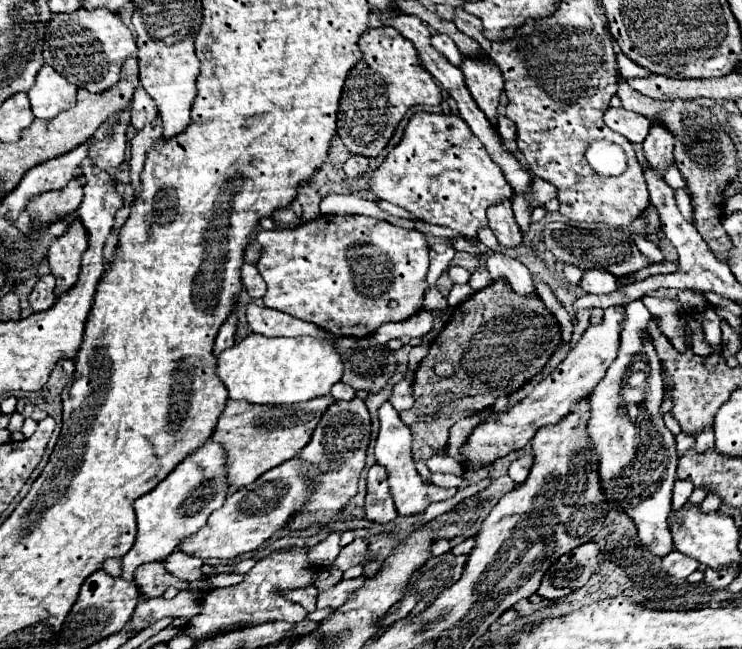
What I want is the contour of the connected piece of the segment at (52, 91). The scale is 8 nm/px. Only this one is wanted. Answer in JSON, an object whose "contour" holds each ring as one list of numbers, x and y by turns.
{"contour":[[44,65,28,91,34,117,52,119,58,113,74,107,76,89,76,85,70,85,62,75,54,73,50,65]]}

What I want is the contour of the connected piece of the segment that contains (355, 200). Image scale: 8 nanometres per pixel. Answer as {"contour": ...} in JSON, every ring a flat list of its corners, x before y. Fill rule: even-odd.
{"contour":[[330,193,326,197,322,197,320,201,320,213,322,215,340,215,340,213,364,213,364,215,372,215,372,217,378,217,378,219,384,219,384,221,390,221,390,223,398,223,406,229,414,229,414,225,406,219,400,219,400,217,392,217,392,215,386,215,384,211,380,211,372,201,366,201,366,199,360,199,356,195,336,195,336,193]]}

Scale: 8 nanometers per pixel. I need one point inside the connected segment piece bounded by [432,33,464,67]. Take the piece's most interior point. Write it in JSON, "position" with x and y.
{"position":[445,45]}

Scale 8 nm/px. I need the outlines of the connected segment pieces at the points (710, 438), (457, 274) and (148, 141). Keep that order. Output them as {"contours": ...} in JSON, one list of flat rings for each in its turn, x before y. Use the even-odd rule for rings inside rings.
{"contours":[[[710,427,696,437,696,443,694,443,692,449,698,451,698,453,704,453,704,449,708,449,708,447,710,447,710,449,714,447,714,433,712,433]],[[449,266,448,275,454,284,465,284,468,282,471,273,460,266]],[[146,125,142,131,138,131,132,139,130,139,130,185,134,189,134,199,138,197,140,191,140,171,144,165,144,157,146,153,152,149,154,141,158,141,162,137,162,127,160,125]]]}

